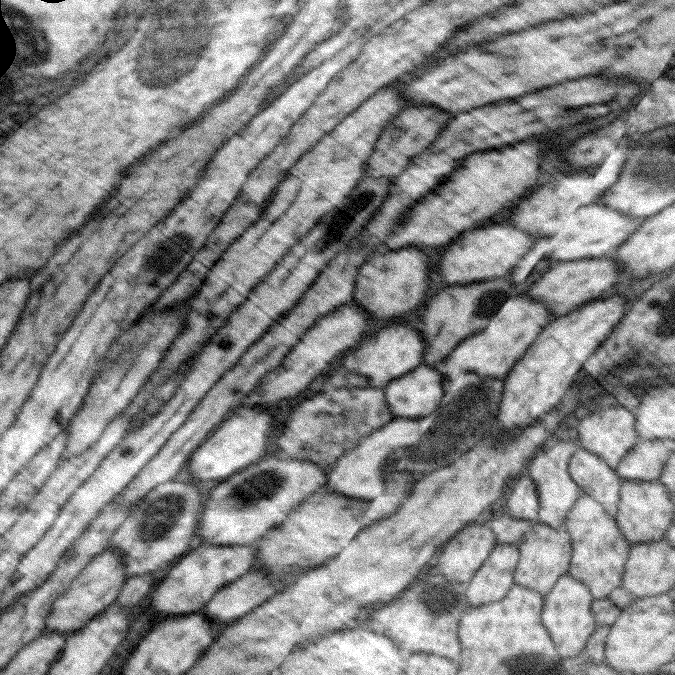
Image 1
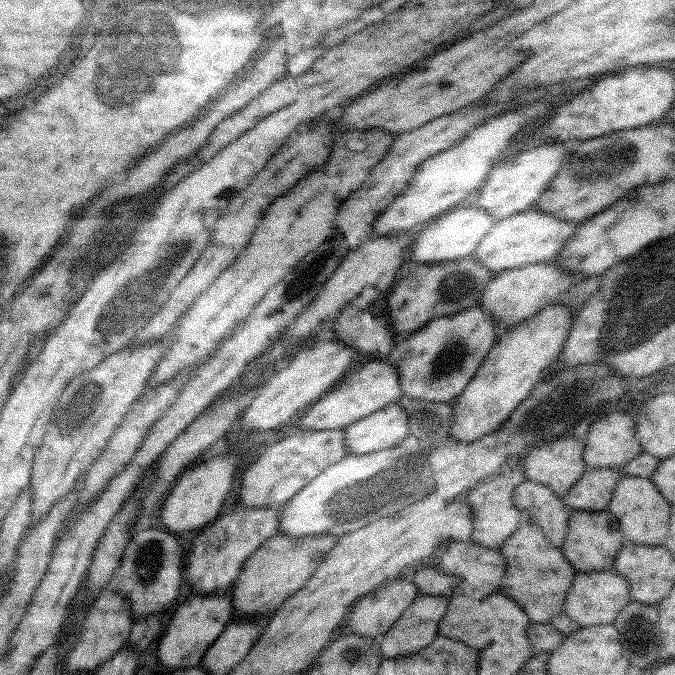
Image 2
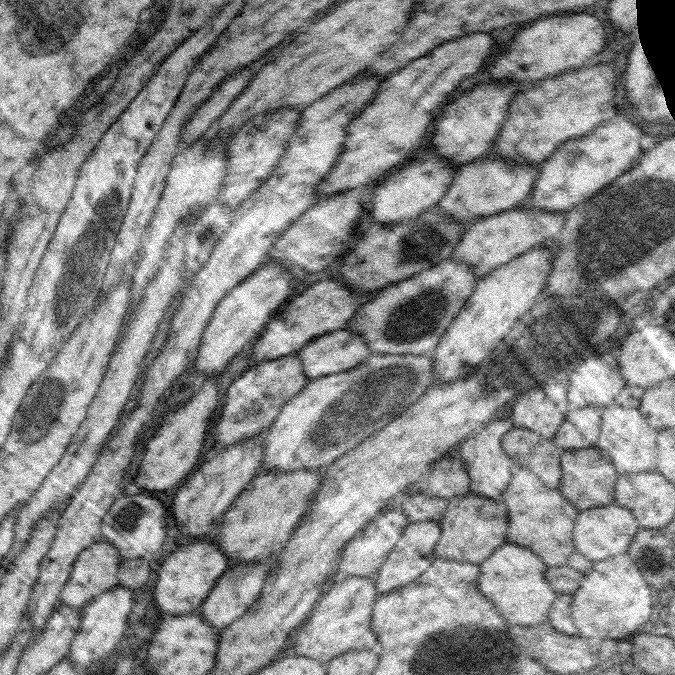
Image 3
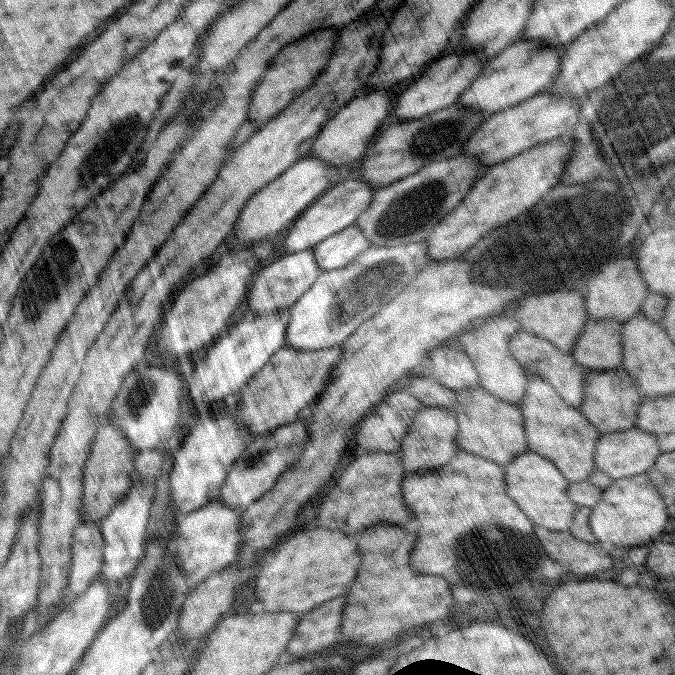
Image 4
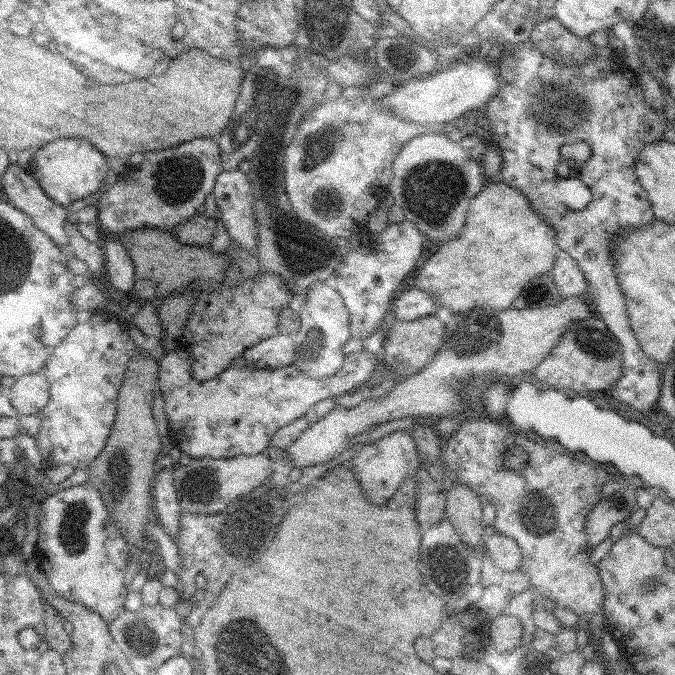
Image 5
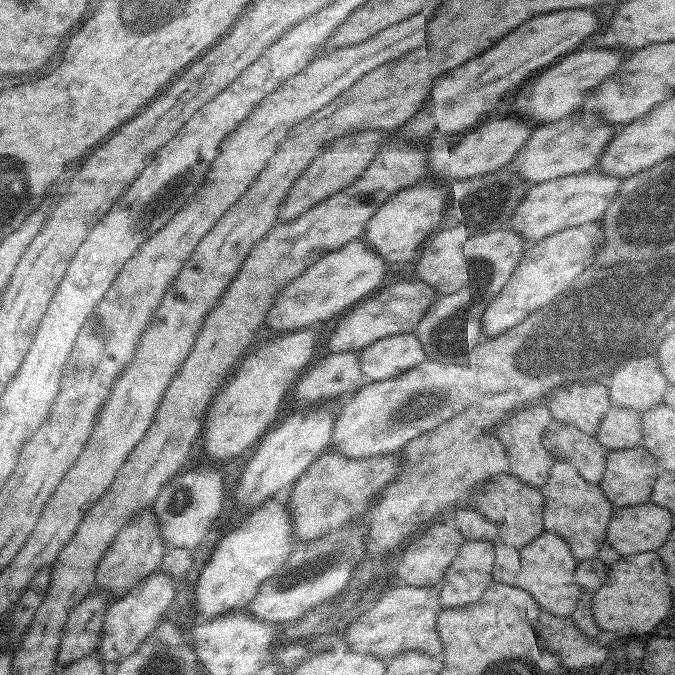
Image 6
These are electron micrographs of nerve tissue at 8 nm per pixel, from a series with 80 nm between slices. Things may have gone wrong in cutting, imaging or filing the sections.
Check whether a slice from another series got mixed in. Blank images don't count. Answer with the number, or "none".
5

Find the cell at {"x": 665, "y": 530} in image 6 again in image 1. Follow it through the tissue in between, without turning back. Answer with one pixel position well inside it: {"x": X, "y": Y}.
{"x": 653, "y": 568}

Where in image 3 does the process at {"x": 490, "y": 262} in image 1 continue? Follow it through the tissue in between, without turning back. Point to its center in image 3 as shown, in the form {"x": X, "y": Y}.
{"x": 413, "y": 190}

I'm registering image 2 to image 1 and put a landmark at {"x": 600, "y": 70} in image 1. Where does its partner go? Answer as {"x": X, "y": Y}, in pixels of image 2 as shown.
{"x": 534, "y": 60}

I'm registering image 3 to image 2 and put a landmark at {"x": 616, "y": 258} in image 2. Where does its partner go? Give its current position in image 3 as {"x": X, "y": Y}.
{"x": 568, "y": 208}

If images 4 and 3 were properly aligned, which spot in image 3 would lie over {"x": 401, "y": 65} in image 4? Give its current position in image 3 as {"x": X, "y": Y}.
{"x": 379, "y": 152}

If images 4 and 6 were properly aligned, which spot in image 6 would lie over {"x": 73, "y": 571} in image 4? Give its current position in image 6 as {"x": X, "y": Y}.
{"x": 55, "y": 653}

